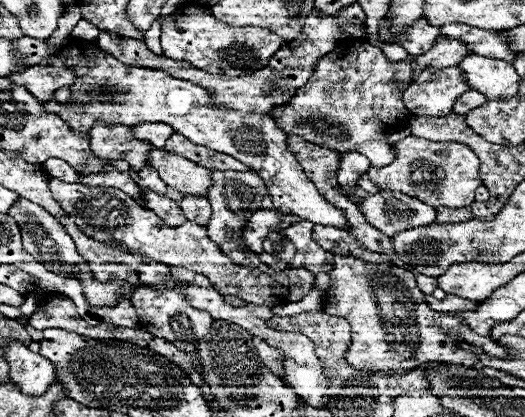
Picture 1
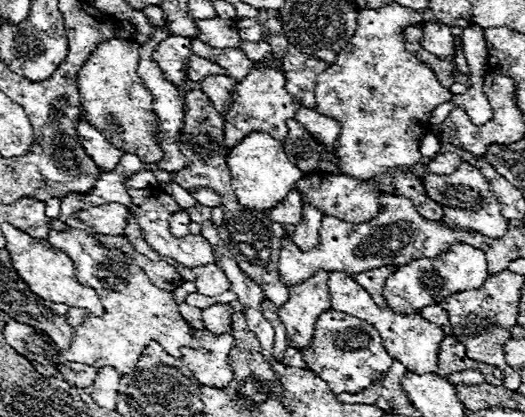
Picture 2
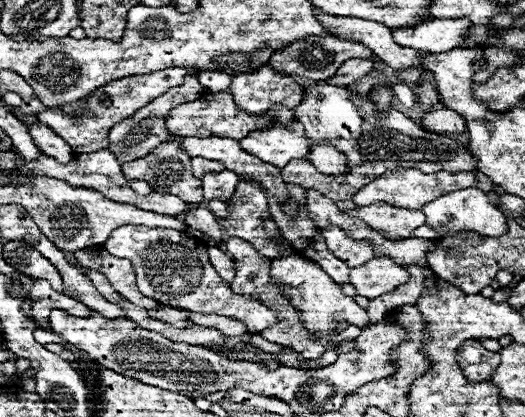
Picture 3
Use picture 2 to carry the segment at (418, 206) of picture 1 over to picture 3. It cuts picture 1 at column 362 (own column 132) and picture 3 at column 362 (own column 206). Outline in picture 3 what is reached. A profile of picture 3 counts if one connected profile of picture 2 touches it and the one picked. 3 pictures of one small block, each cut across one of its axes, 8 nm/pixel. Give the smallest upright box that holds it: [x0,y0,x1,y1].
[322,226,374,268]

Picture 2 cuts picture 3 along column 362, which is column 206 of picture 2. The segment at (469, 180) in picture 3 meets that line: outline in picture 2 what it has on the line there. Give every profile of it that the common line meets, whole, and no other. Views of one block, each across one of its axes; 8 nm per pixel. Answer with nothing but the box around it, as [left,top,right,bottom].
[188,188,222,208]

